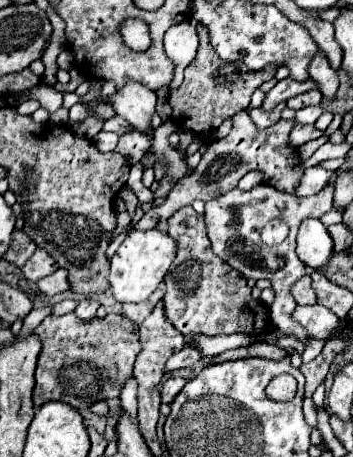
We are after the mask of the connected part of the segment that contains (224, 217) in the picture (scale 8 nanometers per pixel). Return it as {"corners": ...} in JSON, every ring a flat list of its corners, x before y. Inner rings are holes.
{"corners":[[260,183,250,191,232,189,230,193,206,203,206,211,204,211,206,233,208,233,208,239,212,243,212,251,218,257,222,257,226,263,230,263,234,269,238,269,244,277,256,279,256,281,258,279,270,279,272,281,272,289,276,293,274,303,270,305,272,323,284,335,296,337,304,345,308,345,308,341,310,341,306,329,302,329,302,325,298,325,298,321,290,319,290,313,294,313,294,309,296,309,296,301,290,295,290,287,306,271,306,267,302,265,302,261,296,255,296,233,298,233,298,227,300,227,300,223,304,219,308,219,308,217,320,219,322,215,332,211,332,189,334,189,334,185,328,185,318,195,302,199,302,197,294,197,294,195,276,191,270,185],[276,217,280,217,280,219,284,219,288,223,290,235,282,245,268,247,268,245,262,243,260,231,268,221,272,221]]}

